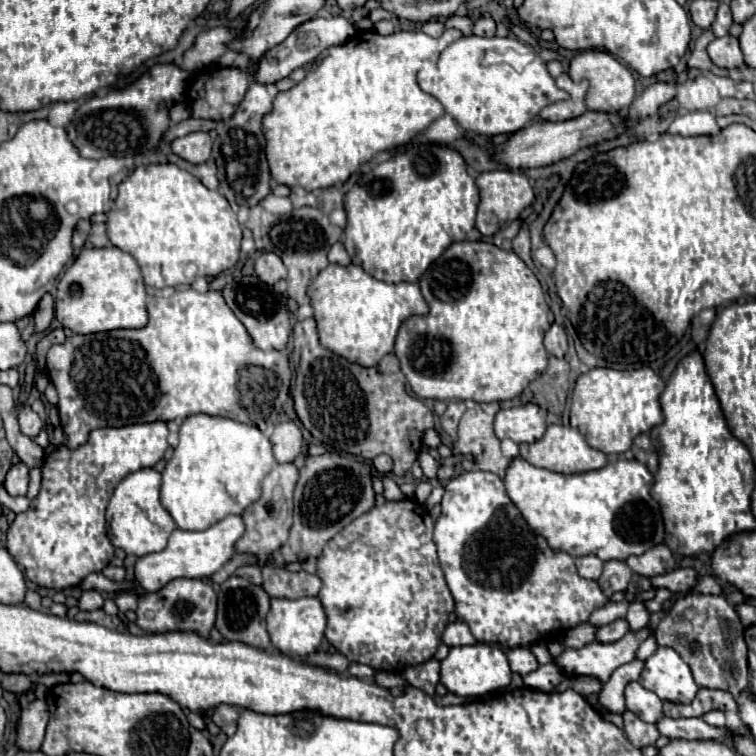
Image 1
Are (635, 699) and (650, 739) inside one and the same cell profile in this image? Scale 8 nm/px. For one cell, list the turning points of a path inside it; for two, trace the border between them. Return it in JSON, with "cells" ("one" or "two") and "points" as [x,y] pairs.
{"cells":"two","points":[[623,709],[629,709],[630,711],[632,711],[632,713],[634,713],[634,715],[637,715],[643,722],[656,724]]}

